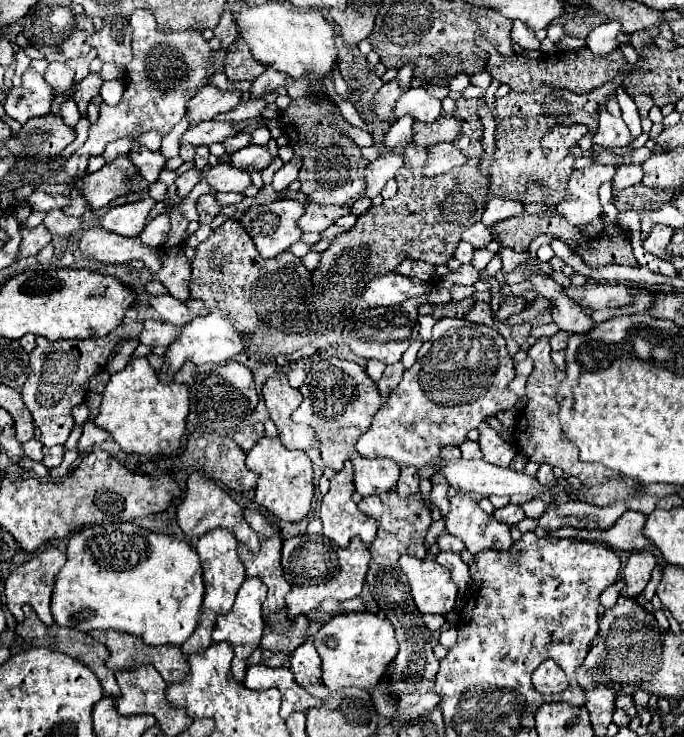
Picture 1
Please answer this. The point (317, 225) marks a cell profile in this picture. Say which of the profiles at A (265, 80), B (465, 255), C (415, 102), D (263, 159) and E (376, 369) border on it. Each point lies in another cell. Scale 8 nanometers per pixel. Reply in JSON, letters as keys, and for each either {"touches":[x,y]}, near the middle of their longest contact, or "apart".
{"A":"apart","B":"apart","C":"apart","D":"apart","E":"apart"}

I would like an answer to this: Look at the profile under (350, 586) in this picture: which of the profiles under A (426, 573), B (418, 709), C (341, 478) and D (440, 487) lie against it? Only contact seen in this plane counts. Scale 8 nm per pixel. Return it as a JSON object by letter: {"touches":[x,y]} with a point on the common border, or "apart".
{"A":"apart","B":{"touches":[369,562]},"C":{"touches":[348,543]},"D":"apart"}

